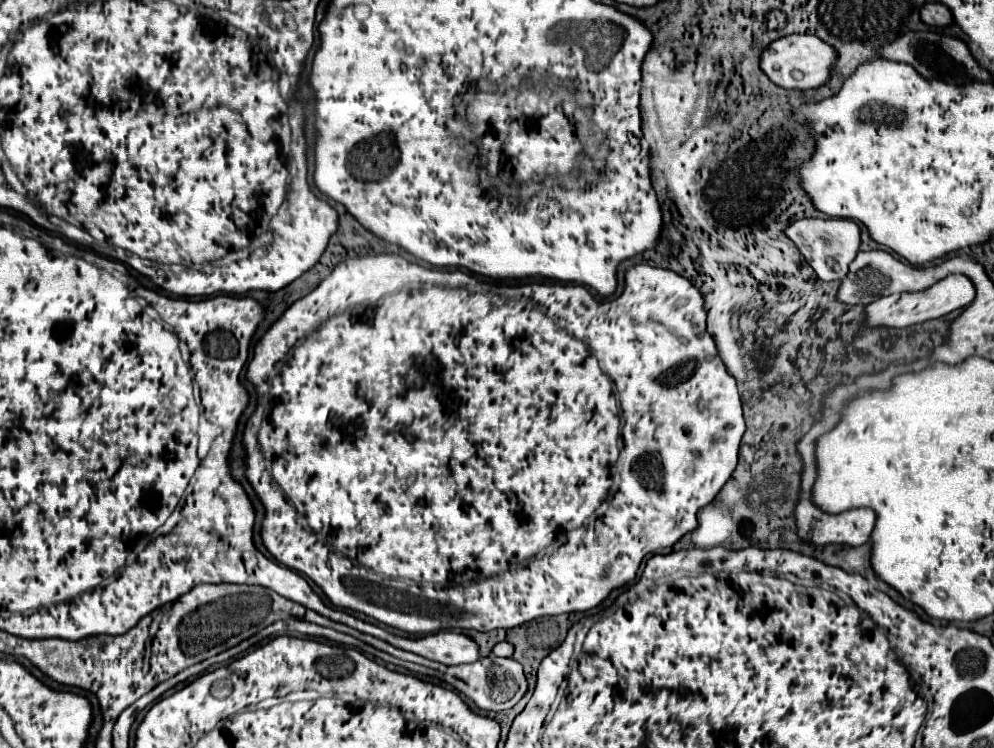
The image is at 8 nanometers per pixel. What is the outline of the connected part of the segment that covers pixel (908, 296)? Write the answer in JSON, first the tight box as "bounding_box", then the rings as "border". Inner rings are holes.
{"bounding_box":[864,275,976,329],"border":[[[948,275],[942,281],[938,281],[936,285],[932,285],[930,289],[918,291],[918,293],[896,293],[896,295],[888,295],[888,297],[880,297],[880,299],[872,301],[866,307],[864,325],[870,329],[876,329],[876,327],[894,327],[894,329],[912,327],[916,323],[924,323],[928,319],[938,319],[942,315],[948,315],[950,311],[966,307],[974,299],[974,293],[976,293],[974,285],[972,285],[972,281],[968,281],[968,277]]]}

